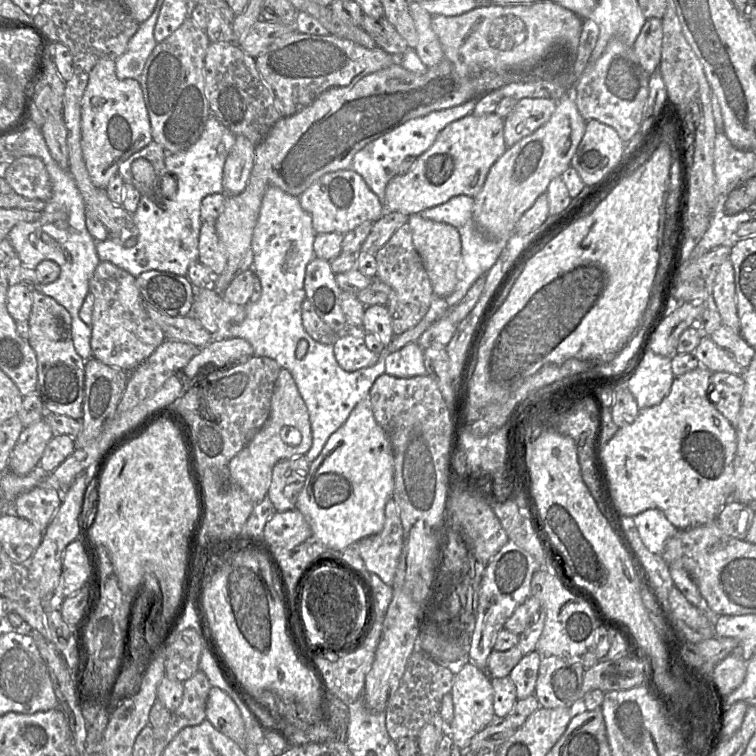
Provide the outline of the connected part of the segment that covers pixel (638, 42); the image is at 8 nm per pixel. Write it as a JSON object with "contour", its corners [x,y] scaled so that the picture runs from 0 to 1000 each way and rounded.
{"contour":[[[858,24],[837,58],[837,67],[849,90],[861,99],[870,93],[874,78],[876,25]]]}

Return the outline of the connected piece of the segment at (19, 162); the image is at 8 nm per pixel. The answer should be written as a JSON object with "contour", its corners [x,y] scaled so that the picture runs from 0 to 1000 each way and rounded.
{"contour":[[[28,206],[13,210],[5,234],[19,254],[36,263],[62,267],[69,259],[67,237],[52,208]]]}

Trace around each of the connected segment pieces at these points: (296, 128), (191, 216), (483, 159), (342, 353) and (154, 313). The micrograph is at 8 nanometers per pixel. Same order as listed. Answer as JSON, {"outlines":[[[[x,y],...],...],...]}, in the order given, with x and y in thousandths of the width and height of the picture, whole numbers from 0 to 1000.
{"outlines":[[[[712,1],[675,9],[632,9],[607,21],[573,20],[570,32],[587,70],[578,86],[565,90],[560,98],[550,98],[525,83],[479,101],[460,114],[437,116],[407,142],[386,153],[369,157],[351,184],[337,194],[336,218],[324,251],[315,258],[299,258],[296,278],[283,295],[288,313],[302,336],[296,358],[288,365],[282,365],[279,378],[288,388],[295,388],[313,364],[333,354],[333,312],[354,247],[365,246],[386,259],[396,261],[427,231],[462,224],[468,205],[475,198],[530,164],[630,130],[630,102],[638,94],[701,91],[734,73],[743,73],[745,69],[758,75],[767,56],[770,25],[729,1]]],[[[278,152],[272,160],[270,172],[263,185],[246,200],[218,206],[221,228],[226,230],[234,242],[234,250],[229,259],[216,265],[210,270],[202,261],[188,258],[179,282],[176,282],[176,300],[181,307],[183,317],[179,325],[167,328],[160,321],[143,313],[127,321],[127,332],[132,345],[143,345],[171,360],[177,366],[189,360],[209,357],[225,360],[237,365],[246,365],[254,348],[262,343],[263,308],[267,298],[266,267],[278,257],[296,255],[295,226],[298,213],[311,190],[312,180],[298,168],[284,153]]],[[[655,149],[639,153],[620,151],[603,159],[591,165],[579,177],[574,190],[563,201],[552,208],[550,214],[538,229],[524,231],[515,238],[509,251],[509,278],[545,284],[587,270],[598,261],[606,258],[616,258],[627,262],[638,251],[648,222],[669,198],[667,157]]],[[[463,435],[459,442],[447,442],[448,447],[442,455],[442,468],[447,481],[460,492],[496,483],[503,468],[487,462],[483,455],[483,437]]],[[[192,401],[197,419],[214,435],[218,451],[237,451],[269,460],[280,451],[279,442],[254,417],[226,419]]]]}

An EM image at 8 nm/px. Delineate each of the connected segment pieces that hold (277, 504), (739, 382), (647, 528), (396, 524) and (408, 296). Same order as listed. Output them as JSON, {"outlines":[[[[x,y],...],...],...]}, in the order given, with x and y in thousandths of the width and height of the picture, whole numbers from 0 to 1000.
{"outlines":[[[[397,603],[372,608],[362,616],[353,656],[365,677],[390,673],[410,614],[403,603]]],[[[962,492],[942,493],[939,500],[939,512],[934,517],[937,530],[970,562],[976,556],[981,521],[984,516],[984,503],[981,497],[966,495]]],[[[856,673],[839,683],[849,717],[858,729],[876,734],[880,720],[897,700],[870,673]]],[[[515,660],[509,669],[509,692],[500,706],[484,710],[470,721],[488,758],[500,761],[517,774],[533,720],[533,697],[525,665]]],[[[540,295],[526,302],[512,321],[496,336],[499,369],[517,381],[512,409],[522,444],[550,431],[563,417],[571,397],[573,382],[558,343],[549,329]]]]}

